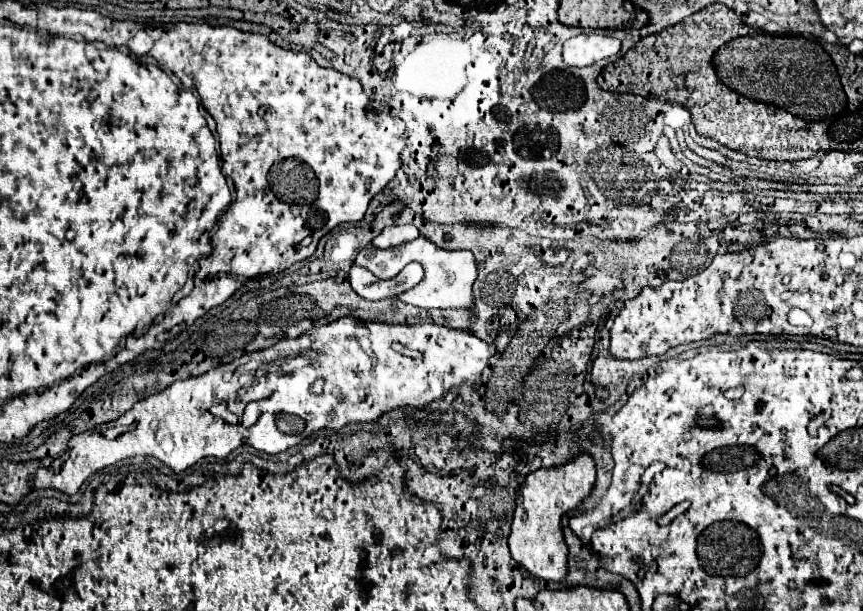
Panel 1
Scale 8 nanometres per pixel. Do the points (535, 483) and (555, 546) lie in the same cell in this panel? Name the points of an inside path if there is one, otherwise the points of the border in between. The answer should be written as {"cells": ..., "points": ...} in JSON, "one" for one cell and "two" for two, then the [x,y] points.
{"cells":"one","points":[[544,515]]}

